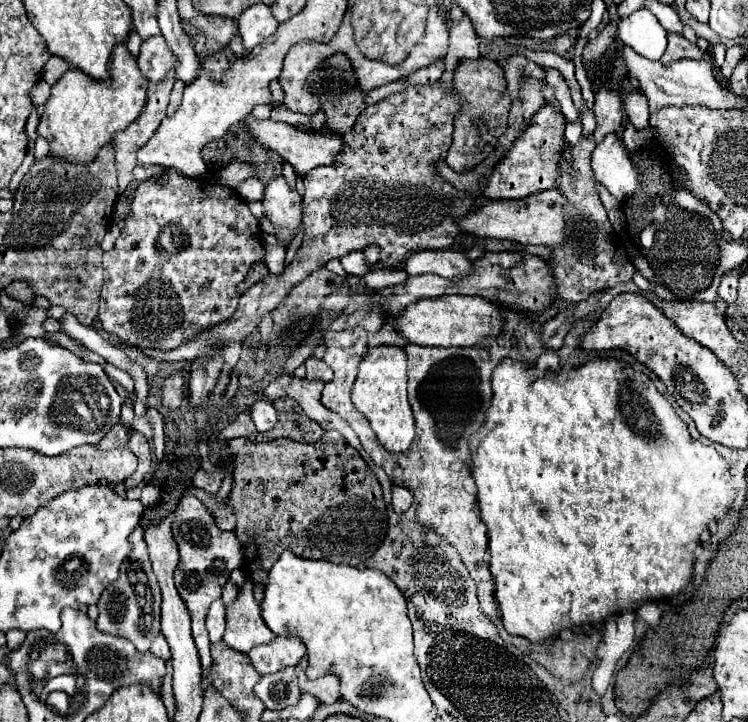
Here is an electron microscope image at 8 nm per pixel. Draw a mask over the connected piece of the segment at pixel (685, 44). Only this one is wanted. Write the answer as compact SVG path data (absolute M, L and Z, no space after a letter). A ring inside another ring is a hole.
M671 32L667 34L667 38L669 38L667 50L661 56L663 64L669 64L669 62L679 60L679 58L693 58L693 60L709 60L709 62L713 62L709 52L703 52L699 46L691 44L687 38L683 38L679 34L671 34Z

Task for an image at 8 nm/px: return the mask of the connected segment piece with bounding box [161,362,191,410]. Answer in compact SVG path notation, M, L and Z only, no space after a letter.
M185 362L181 370L173 372L167 380L165 380L165 386L161 390L161 400L167 408L171 410L177 410L183 402L183 396L185 396L185 388L183 388L183 370L191 370L191 362Z

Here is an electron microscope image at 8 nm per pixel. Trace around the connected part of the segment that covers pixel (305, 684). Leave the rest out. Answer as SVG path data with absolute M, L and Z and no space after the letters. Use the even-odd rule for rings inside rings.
M305 658L295 666L301 692L315 696L321 704L333 704L339 700L339 680L335 676L321 676L317 680L307 680L305 676Z

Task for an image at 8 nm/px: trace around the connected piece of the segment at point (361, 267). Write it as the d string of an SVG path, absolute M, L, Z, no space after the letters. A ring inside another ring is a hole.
M349 252L349 254L345 254L343 258L341 258L341 264L343 264L343 268L345 268L345 272L349 274L349 276L363 276L363 274L367 274L371 268L365 264L365 256L363 256L363 252Z

